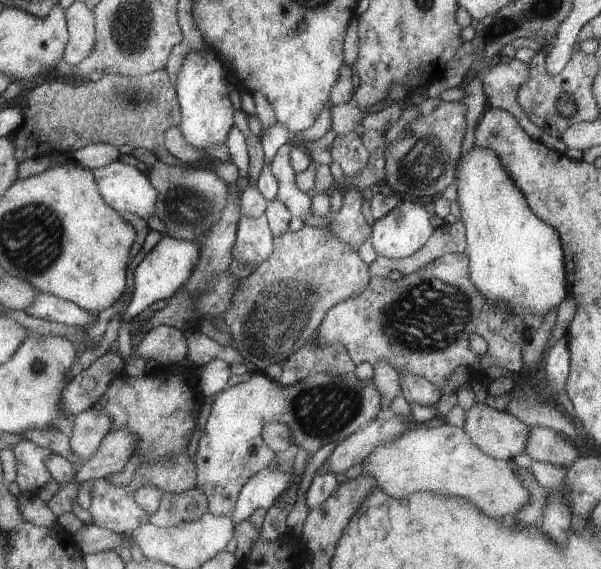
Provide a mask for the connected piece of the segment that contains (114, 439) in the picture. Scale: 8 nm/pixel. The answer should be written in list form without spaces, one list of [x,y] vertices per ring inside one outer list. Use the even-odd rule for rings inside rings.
[[[119,430],[103,436],[95,456],[85,462],[85,466],[79,466],[75,474],[75,482],[87,482],[87,480],[105,480],[109,474],[121,472],[125,462],[135,454],[139,446],[137,436],[131,436],[131,432]]]

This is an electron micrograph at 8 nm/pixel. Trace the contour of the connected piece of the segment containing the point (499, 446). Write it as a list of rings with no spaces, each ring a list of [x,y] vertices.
[[[473,404],[467,412],[465,412],[465,422],[463,422],[463,430],[465,434],[471,438],[471,442],[487,456],[497,458],[497,460],[513,460],[517,454],[521,454],[527,446],[527,438],[529,438],[529,426],[519,422],[515,416],[503,412],[503,410],[493,410],[487,404]]]

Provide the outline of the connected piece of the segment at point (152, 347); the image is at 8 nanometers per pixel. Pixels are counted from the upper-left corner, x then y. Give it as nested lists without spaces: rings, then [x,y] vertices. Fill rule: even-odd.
[[[157,326],[151,328],[145,336],[145,342],[139,344],[135,350],[137,356],[161,362],[161,366],[177,366],[183,358],[187,358],[187,344],[183,338],[183,330],[169,328],[169,326]]]

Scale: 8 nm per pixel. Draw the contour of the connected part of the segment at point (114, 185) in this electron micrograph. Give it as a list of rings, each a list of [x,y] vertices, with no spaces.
[[[119,160],[93,170],[99,194],[117,212],[131,212],[143,220],[155,216],[157,190],[137,168],[125,166]]]

